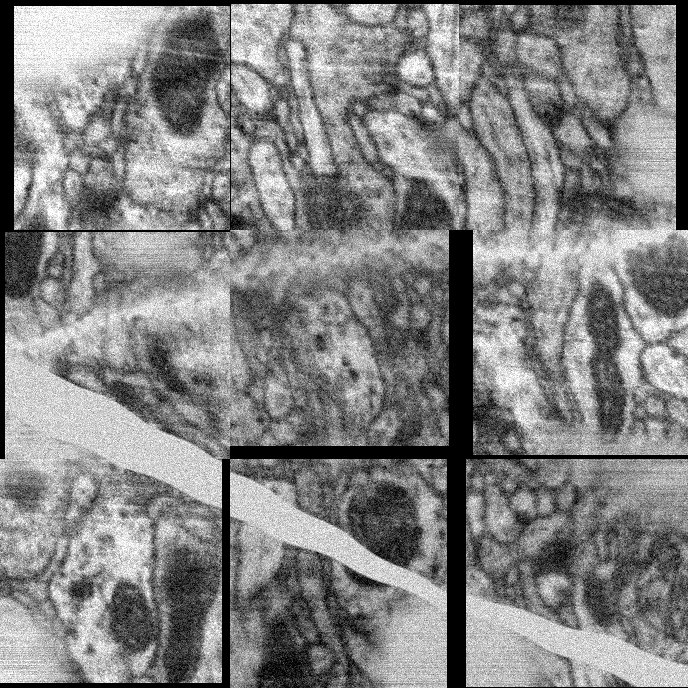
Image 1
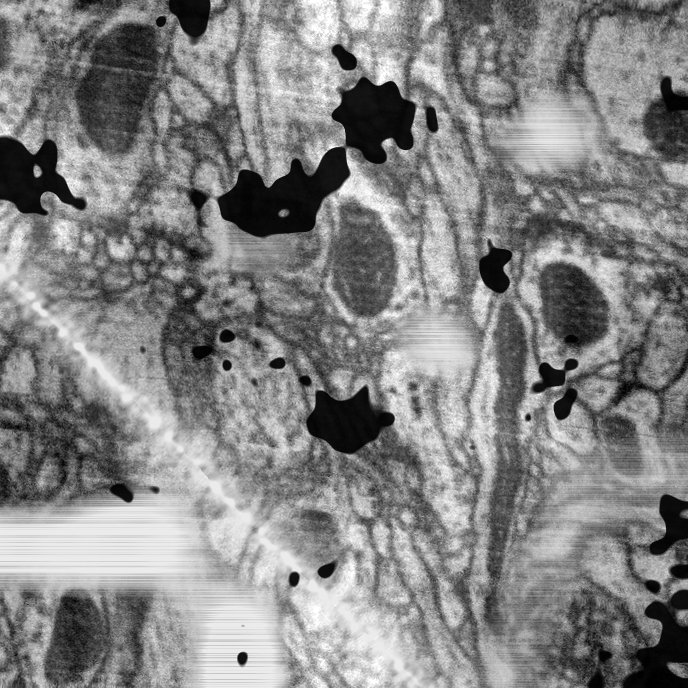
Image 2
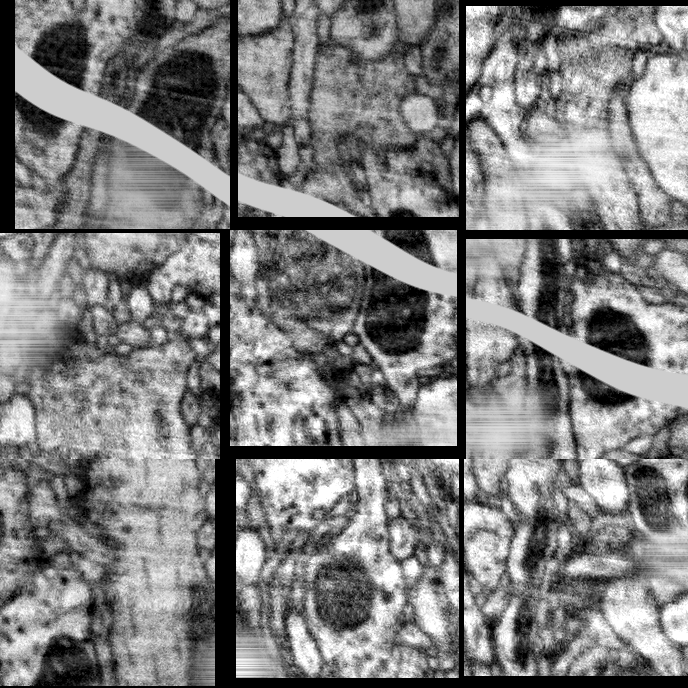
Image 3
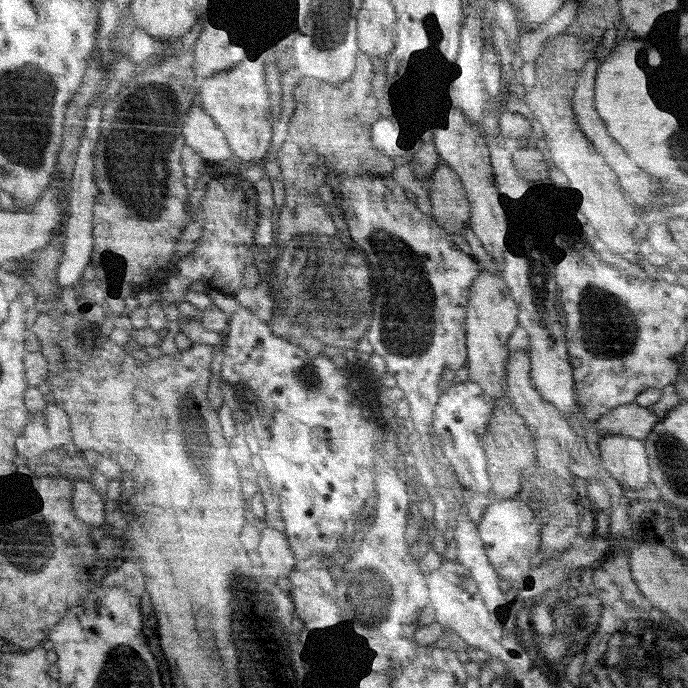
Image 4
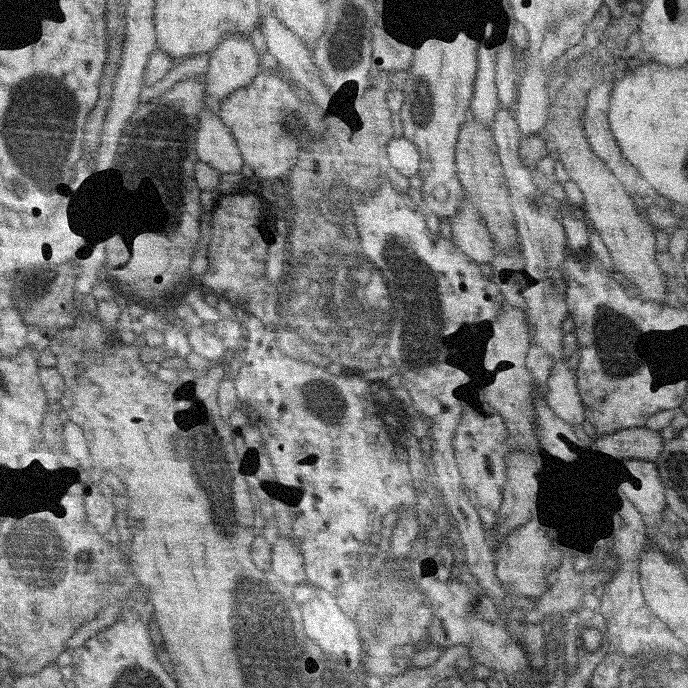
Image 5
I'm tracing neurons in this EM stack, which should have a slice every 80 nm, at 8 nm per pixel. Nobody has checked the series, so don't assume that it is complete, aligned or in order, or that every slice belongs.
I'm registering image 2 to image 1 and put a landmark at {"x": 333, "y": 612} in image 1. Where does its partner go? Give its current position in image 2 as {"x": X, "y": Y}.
{"x": 283, "y": 628}

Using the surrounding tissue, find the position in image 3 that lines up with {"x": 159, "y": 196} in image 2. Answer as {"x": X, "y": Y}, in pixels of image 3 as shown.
{"x": 183, "y": 248}

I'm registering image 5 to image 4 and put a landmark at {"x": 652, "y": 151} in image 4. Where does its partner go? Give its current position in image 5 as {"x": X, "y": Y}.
{"x": 668, "y": 173}

